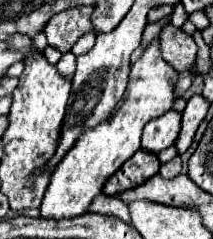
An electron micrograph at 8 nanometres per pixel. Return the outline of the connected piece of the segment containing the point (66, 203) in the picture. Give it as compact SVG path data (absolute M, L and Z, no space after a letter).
M152 41L142 57L132 65L126 95L114 109L114 115L106 123L88 129L54 169L40 205L42 219L60 221L88 213L92 201L102 195L106 181L122 167L126 159L130 159L140 149L140 135L144 125L150 119L164 115L172 107L172 91L176 81L178 73L160 57L158 41Z

